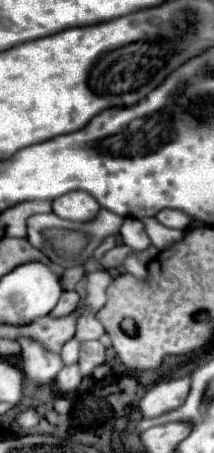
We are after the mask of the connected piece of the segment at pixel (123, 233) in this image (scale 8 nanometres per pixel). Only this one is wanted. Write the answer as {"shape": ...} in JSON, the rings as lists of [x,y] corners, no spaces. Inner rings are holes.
{"shape":[[[126,219],[126,223],[120,229],[120,237],[122,237],[124,245],[136,249],[134,253],[138,253],[150,245],[150,239],[146,237],[144,229],[138,225],[138,219]]]}

